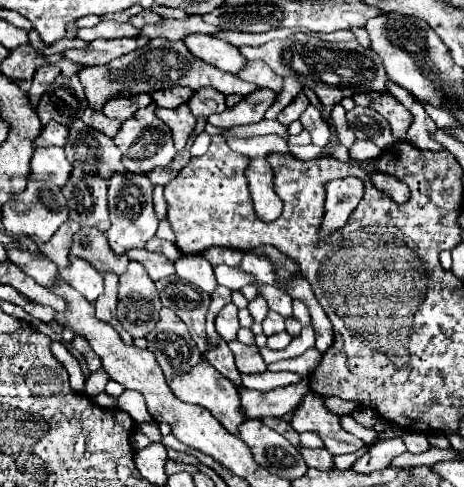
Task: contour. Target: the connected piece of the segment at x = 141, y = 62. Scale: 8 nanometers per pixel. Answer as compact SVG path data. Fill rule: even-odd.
M151 39L147 47L141 47L133 53L127 53L115 61L109 61L107 65L97 65L97 67L85 67L79 71L79 81L85 89L89 107L95 111L103 111L105 101L119 97L119 95L139 95L139 93L153 93L159 89L169 89L173 85L183 85L183 87L191 87L193 91L201 89L201 87L213 87L217 91L221 91L223 95L249 95L257 89L255 83L243 81L237 75L231 73L223 73L221 69L215 69L213 65L207 65L205 61L199 61L199 57L191 55L189 49L183 45L183 41L167 41L161 39L163 43L159 43L159 39Z

